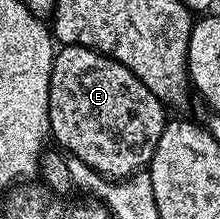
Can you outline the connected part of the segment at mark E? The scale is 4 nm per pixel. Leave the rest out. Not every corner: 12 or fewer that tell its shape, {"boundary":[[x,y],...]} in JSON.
{"boundary":[[64,45],[60,149],[110,179],[150,165],[166,105],[131,70]]}

